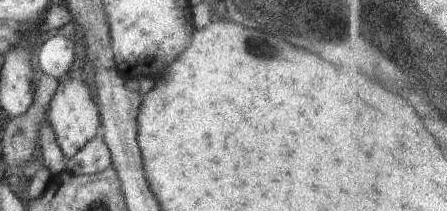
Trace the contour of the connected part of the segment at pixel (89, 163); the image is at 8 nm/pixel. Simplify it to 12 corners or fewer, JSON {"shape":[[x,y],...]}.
{"shape":[[100,135],[89,141],[66,168],[83,176],[112,165]]}

